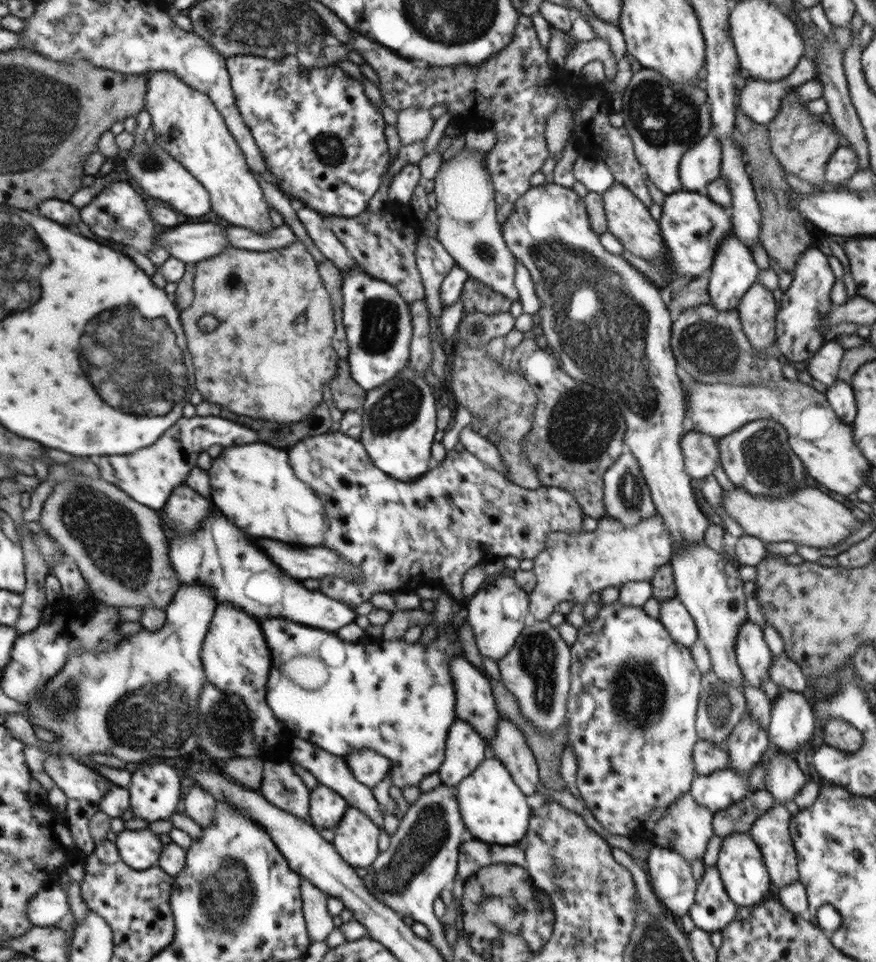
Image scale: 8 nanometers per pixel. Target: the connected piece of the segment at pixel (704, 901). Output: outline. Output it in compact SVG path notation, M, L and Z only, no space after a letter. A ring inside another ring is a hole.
M705 866L705 873L697 884L694 904L688 914L695 928L708 933L721 932L737 917L738 905L728 896L719 870Z

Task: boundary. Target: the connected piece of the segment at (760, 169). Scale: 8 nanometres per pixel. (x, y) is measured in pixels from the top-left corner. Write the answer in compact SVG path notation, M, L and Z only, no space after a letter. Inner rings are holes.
M736 108L735 128L745 138L745 151L747 162L751 166L752 173L749 174L758 204L761 208L761 229L759 241L762 248L766 250L768 258L775 259L784 272L792 274L796 261L810 247L810 234L806 230L806 220L796 207L791 207L791 192L784 176L785 171L778 159L771 151L771 138L767 125L758 124L750 120L740 108Z

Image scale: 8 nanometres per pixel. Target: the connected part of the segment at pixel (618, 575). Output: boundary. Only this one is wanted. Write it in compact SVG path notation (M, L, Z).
M658 512L632 529L622 527L615 519L606 518L599 520L594 532L584 531L580 536L552 532L546 538L544 550L533 560L534 567L530 573L537 586L528 596L530 619L546 621L561 602L585 606L592 593L608 587L621 588L630 581L650 581L656 571L672 558L670 533Z

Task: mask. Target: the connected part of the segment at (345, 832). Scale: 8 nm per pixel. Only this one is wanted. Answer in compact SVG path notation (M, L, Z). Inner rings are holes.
M348 807L333 829L334 848L354 868L368 868L377 858L380 827L357 808Z

